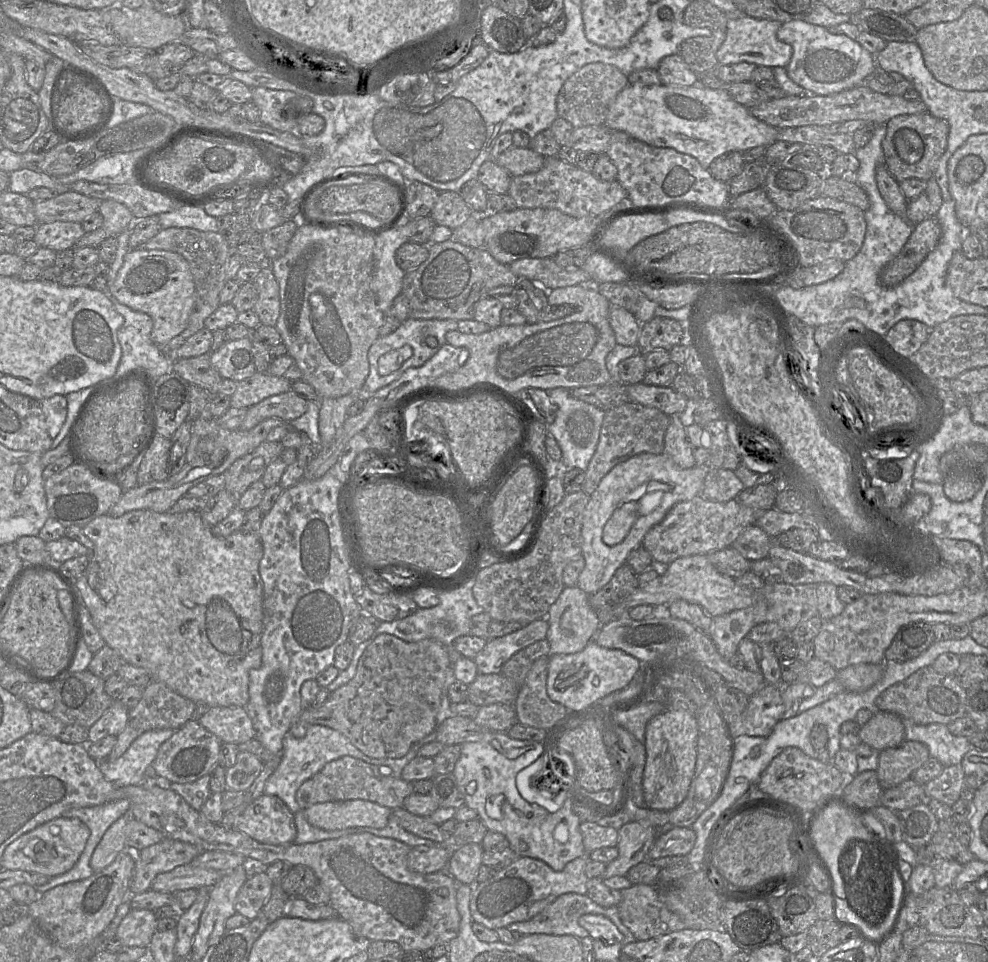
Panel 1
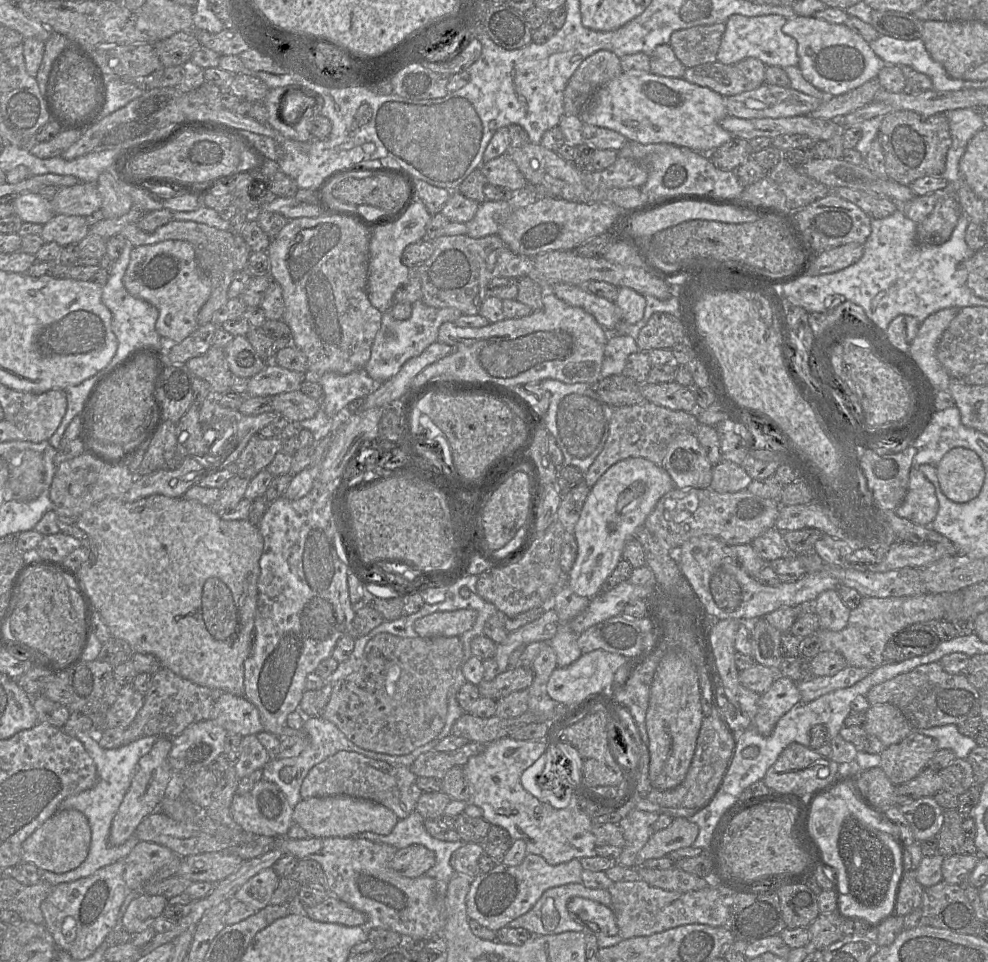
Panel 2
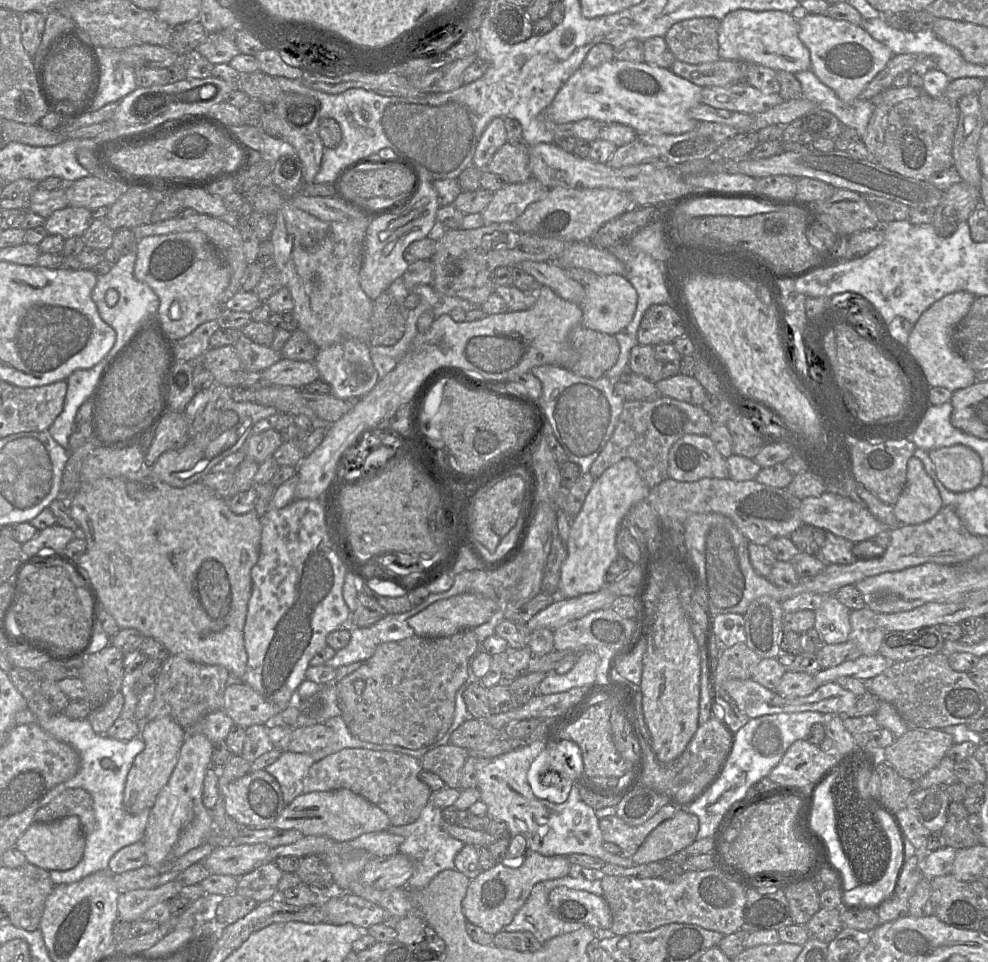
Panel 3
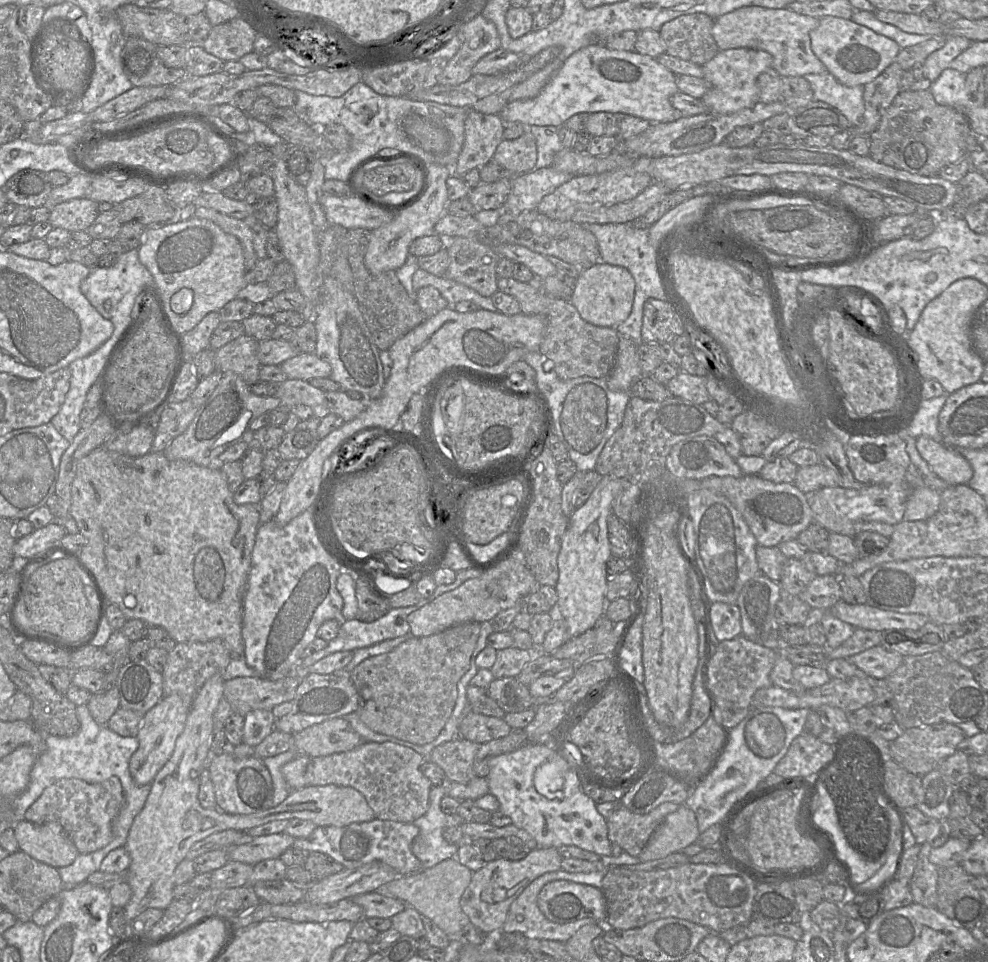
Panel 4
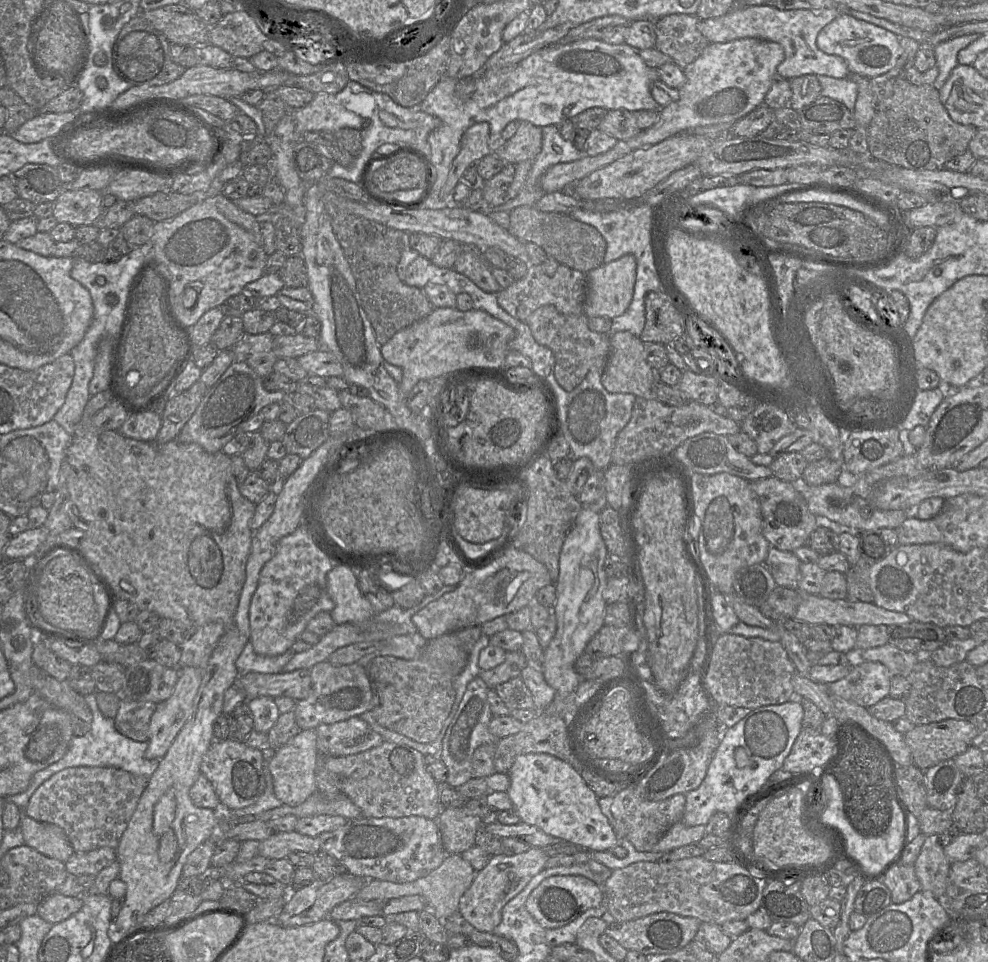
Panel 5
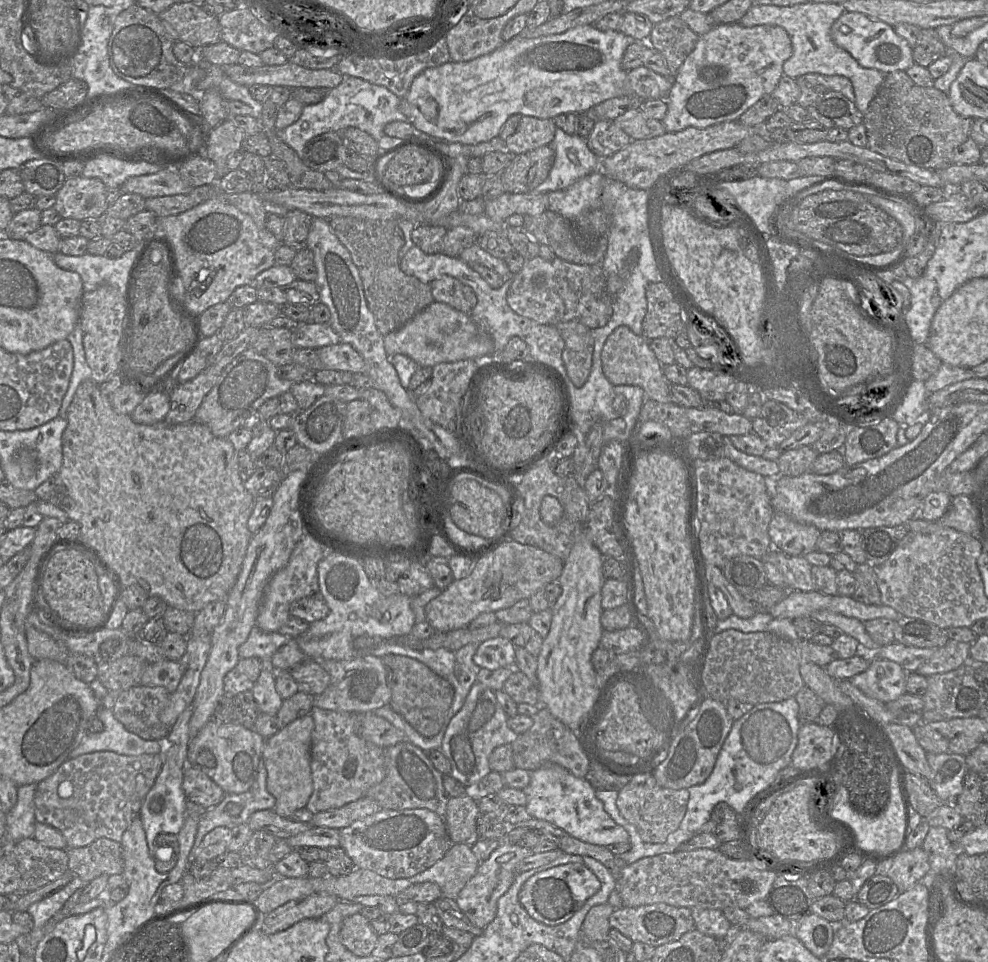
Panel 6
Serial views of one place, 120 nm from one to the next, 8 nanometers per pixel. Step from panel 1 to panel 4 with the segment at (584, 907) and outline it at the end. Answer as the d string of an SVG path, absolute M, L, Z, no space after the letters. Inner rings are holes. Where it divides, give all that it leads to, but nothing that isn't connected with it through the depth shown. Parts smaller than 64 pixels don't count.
M562 869L541 875L540 877L532 881L522 891L522 893L512 902L509 908L507 920L502 927L502 931L508 933L520 932L530 939L546 939L566 943L581 927L588 924L602 924L598 923L598 921L594 918L582 918L570 923L553 922L549 920L539 909L537 899L542 888L552 881L567 880L575 883L587 884L590 886L600 888L602 886L604 876L605 871L589 873L570 873Z

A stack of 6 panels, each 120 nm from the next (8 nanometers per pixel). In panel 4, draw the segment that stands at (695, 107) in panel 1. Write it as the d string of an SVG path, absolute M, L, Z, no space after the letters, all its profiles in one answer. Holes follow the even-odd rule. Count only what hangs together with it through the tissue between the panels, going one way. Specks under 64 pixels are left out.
M591 43L590 45L581 48L580 50L574 52L572 55L570 55L562 64L562 66L560 67L560 69L557 71L557 73L553 76L553 78L551 78L551 80L544 86L544 88L539 92L539 94L537 96L535 96L534 98L530 98L530 99L522 99L522 100L514 100L509 102L500 112L500 117L502 118L502 120L504 121L504 123L508 123L508 122L520 122L524 125L527 126L555 126L555 127L561 127L564 125L564 123L573 115L576 115L578 113L597 113L597 112L609 112L609 113L614 113L614 114L627 114L627 115L632 115L632 116L636 116L642 119L645 119L647 121L649 121L650 123L667 123L667 122L671 122L674 121L676 119L679 119L681 117L690 117L690 116L681 116L680 113L678 112L678 110L676 110L672 104L671 104L671 97L677 93L679 91L677 84L676 84L676 75L670 71L669 69L667 69L665 66L663 66L662 64L660 64L656 58L653 58L651 56L648 55L643 55L643 54L639 54L635 51L621 51L621 50L610 50L608 48L606 48L602 43Z

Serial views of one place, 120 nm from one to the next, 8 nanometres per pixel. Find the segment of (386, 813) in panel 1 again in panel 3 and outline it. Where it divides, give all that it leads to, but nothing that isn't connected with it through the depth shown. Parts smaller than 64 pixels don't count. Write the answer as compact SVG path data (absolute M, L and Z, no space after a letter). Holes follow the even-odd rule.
M349 789L302 793L286 805L273 824L278 830L295 829L303 836L326 836L346 842L370 832L386 831L391 826L387 814L375 804Z

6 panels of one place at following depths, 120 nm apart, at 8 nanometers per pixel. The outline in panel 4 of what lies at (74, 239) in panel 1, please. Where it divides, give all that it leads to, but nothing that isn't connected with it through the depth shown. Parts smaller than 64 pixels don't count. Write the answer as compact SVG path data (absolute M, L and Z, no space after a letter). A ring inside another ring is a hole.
M88 197L68 200L51 209L48 222L53 228L69 232L86 231L99 215L98 206L98 202Z

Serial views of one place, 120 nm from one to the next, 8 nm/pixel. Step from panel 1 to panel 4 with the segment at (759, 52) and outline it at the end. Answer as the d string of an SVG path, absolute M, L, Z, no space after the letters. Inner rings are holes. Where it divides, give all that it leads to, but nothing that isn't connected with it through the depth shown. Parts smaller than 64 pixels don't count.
M744 6L714 20L712 36L719 50L751 48L764 50L773 56L772 68L781 77L805 76L827 71L811 48L810 32L819 25L819 18L798 14L788 8Z

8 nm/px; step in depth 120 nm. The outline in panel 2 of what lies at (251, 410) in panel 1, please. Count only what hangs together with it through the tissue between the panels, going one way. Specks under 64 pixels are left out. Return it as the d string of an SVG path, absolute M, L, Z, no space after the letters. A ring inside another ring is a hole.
M301 390L273 396L273 411L288 421L300 422L313 418L321 408L321 402L305 395Z

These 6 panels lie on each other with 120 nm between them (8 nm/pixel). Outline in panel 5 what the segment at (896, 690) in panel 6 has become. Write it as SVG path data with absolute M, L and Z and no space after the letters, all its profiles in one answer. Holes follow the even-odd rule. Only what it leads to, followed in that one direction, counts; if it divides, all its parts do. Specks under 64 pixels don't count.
M860 662L844 678L827 685L833 697L840 697L869 708L890 694L893 678L881 662Z

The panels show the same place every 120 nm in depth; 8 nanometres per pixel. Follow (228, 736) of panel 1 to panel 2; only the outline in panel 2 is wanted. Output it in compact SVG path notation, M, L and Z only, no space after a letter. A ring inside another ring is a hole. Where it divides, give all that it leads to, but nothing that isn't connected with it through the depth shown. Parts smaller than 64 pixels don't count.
M228 692L219 694L210 720L224 728L228 734L242 737L257 735L263 731L258 709L245 696Z

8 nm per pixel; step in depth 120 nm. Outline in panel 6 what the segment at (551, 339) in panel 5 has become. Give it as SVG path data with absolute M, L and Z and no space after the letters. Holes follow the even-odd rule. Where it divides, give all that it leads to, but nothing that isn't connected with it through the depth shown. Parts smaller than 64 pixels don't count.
M579 321L561 322L556 328L565 342L562 360L567 376L575 387L581 388L592 369L594 338L590 329Z

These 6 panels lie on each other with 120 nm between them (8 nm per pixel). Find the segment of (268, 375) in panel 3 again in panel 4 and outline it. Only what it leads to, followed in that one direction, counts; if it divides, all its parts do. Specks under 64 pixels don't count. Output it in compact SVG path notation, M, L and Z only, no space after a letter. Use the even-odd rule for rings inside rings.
M303 353L289 358L280 364L288 379L310 380L312 378L328 378L332 369L328 362L315 353Z

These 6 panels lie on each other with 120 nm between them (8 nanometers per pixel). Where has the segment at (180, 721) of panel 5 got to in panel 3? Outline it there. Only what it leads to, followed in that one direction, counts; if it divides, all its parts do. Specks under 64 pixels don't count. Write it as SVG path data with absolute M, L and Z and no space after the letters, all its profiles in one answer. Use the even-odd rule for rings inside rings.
M162 717L143 722L140 737L145 743L145 748L135 757L124 789L123 807L131 815L153 807L157 795L171 777L187 734L172 718Z

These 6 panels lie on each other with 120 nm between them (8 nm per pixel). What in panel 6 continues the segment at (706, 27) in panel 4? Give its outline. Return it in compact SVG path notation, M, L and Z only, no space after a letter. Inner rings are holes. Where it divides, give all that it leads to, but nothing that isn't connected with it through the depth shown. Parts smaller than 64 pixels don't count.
M675 15L654 24L647 41L650 47L654 47L664 56L673 79L695 48L699 37L679 15Z

